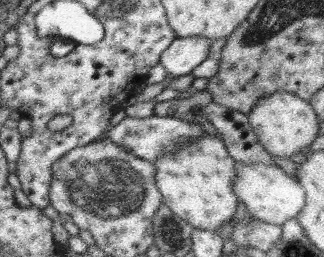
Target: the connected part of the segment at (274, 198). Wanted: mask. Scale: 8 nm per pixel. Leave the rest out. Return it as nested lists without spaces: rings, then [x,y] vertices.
[[[236,163],[236,178],[232,182],[232,193],[238,197],[238,203],[246,207],[248,216],[252,215],[258,221],[276,225],[296,219],[305,202],[303,188],[297,184],[295,178],[287,176],[279,167],[264,164]]]

